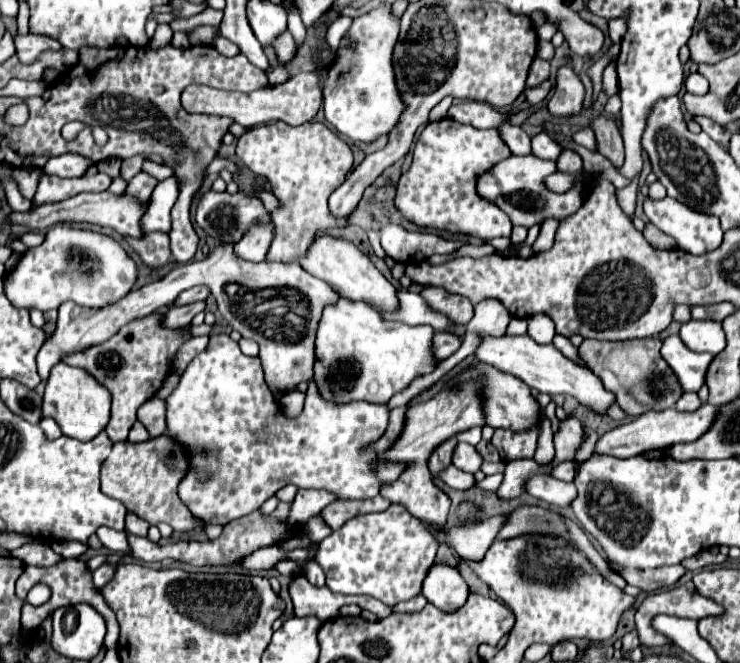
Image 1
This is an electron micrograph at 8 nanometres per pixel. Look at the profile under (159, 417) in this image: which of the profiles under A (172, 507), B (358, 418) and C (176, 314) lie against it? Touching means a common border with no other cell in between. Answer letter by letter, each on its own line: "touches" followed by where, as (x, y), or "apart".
A: touches (157, 437)
B: touches (165, 416)
C: apart

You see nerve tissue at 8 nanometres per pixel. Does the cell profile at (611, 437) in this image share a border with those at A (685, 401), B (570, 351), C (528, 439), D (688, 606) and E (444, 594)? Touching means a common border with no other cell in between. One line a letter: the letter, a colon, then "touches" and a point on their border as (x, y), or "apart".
A: touches (687, 411)
B: apart
C: apart
D: apart
E: apart

